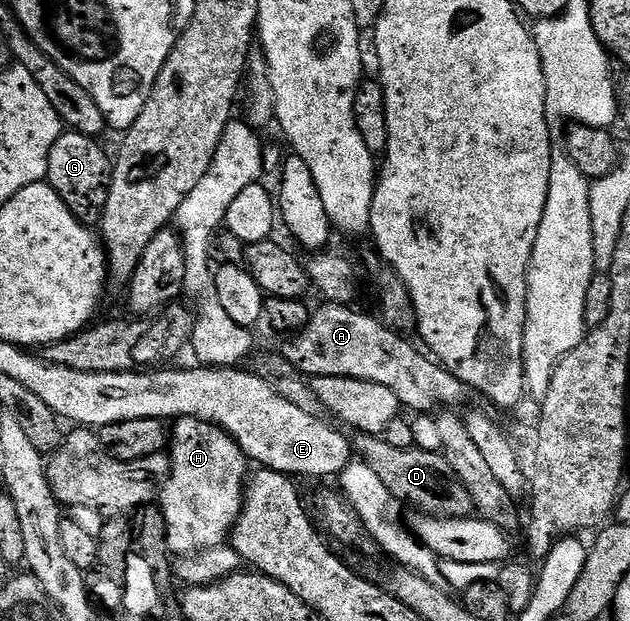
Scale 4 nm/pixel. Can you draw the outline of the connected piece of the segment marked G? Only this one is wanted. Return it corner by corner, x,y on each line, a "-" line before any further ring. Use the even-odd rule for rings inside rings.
65,130
55,142
55,146
51,146
49,155
47,182
82,222
100,221
101,214
107,206
109,187
113,181
113,160
110,153
108,156
97,143
92,136

